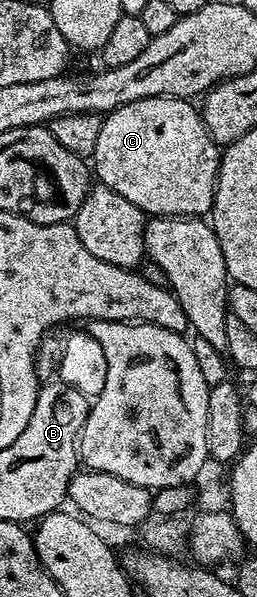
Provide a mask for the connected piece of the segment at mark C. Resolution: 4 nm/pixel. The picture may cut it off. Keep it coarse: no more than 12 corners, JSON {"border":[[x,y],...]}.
{"border":[[181,96],[105,113],[92,172],[147,217],[202,218],[219,145]]}

